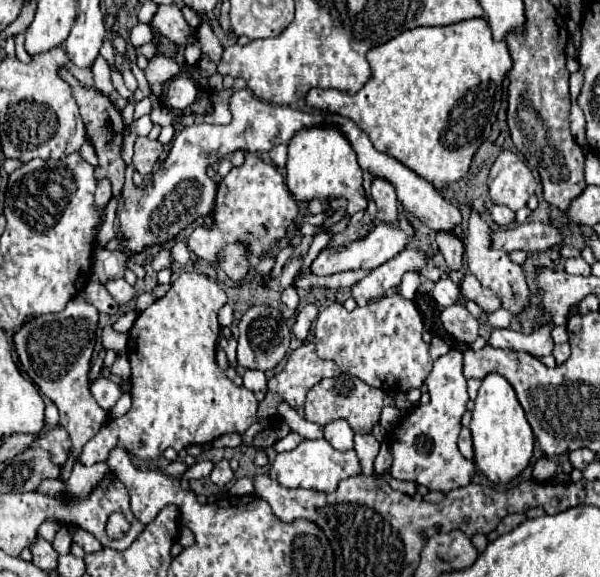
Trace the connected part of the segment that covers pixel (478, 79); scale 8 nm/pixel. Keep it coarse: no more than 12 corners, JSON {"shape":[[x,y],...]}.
{"shape":[[485,18],[405,30],[353,118],[437,188],[463,178],[513,66]]}

